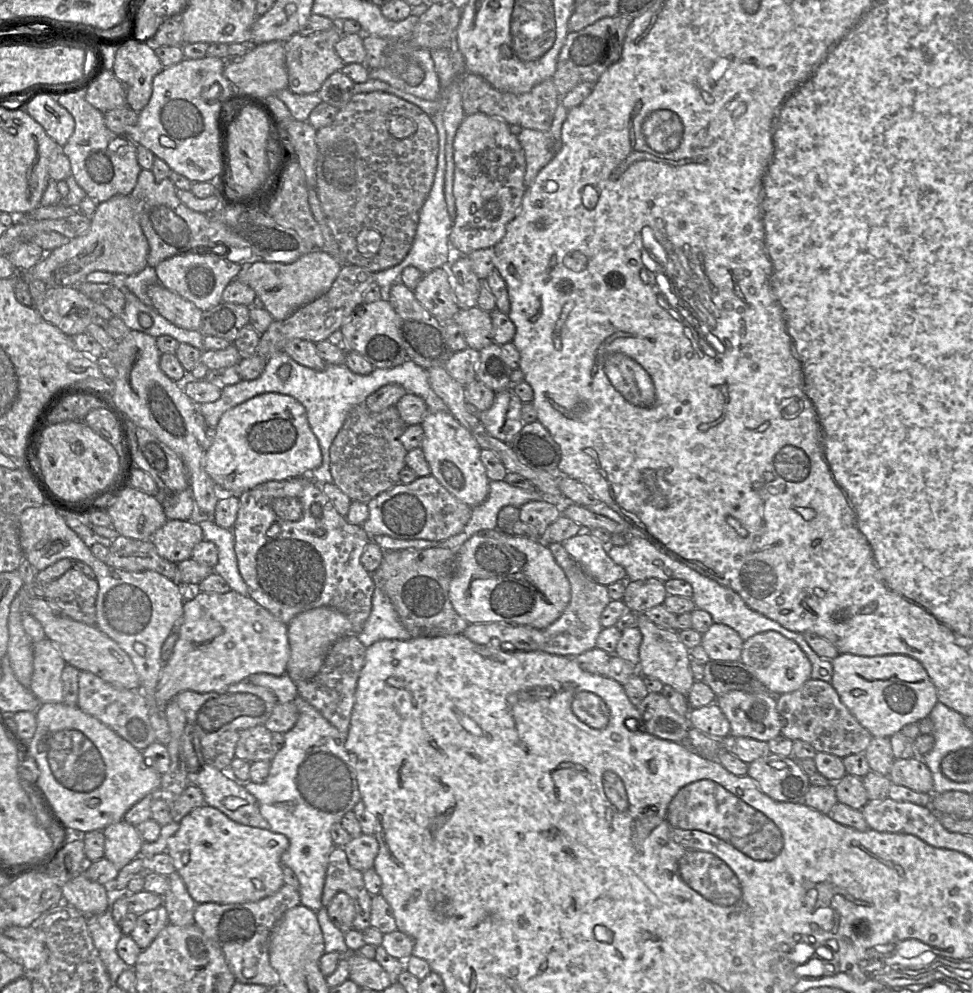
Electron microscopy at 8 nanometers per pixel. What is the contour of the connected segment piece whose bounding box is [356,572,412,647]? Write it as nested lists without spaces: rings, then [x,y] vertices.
[[[373,572],[371,576],[375,584],[372,610],[357,638],[364,647],[383,639],[411,639],[412,636],[401,624],[391,601],[382,590],[377,574]]]

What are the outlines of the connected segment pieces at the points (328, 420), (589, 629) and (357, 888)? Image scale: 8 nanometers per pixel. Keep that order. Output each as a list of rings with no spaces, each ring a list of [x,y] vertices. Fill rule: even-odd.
[[[284,352],[274,354],[267,361],[262,374],[257,379],[241,380],[236,384],[227,385],[222,388],[218,400],[204,404],[198,403],[198,407],[205,419],[206,426],[212,431],[227,410],[255,396],[272,392],[295,398],[306,410],[308,423],[319,442],[322,453],[321,465],[306,476],[310,476],[314,482],[323,485],[333,483],[330,470],[330,447],[349,412],[353,407],[364,403],[368,396],[389,384],[399,384],[403,386],[407,394],[421,397],[430,413],[448,411],[444,402],[432,390],[427,370],[412,361],[407,361],[394,368],[375,368],[368,375],[359,375],[349,370],[346,365],[327,365],[324,370],[316,371],[302,366]]]
[[[548,542],[548,547],[557,564],[563,569],[571,587],[570,601],[561,616],[543,629],[509,623],[469,624],[462,633],[464,636],[480,645],[499,645],[521,651],[543,651],[565,657],[576,657],[596,648],[597,638],[603,629],[601,614],[611,601],[607,586],[589,577],[562,543]]]
[[[336,846],[329,856],[321,902],[327,907],[338,892],[345,892],[353,900],[355,918],[353,928],[364,931],[370,927],[372,895],[365,887],[363,872],[353,868],[343,847]]]

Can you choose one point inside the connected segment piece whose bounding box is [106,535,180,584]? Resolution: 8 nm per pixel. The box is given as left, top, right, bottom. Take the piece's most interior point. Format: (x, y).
(128, 554)

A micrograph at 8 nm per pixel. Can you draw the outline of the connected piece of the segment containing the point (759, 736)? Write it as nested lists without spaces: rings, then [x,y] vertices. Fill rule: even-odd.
[[[733,690],[718,696],[715,702],[730,723],[729,736],[768,742],[781,734],[777,697],[769,692]]]

